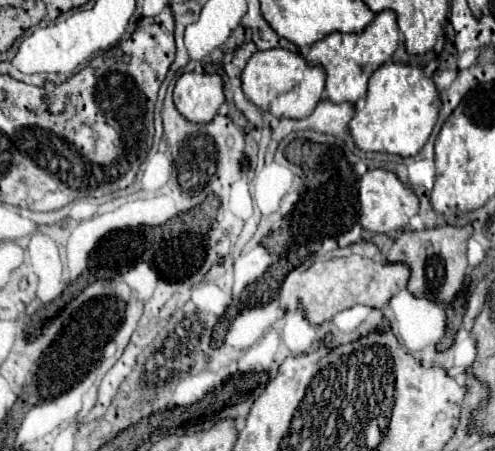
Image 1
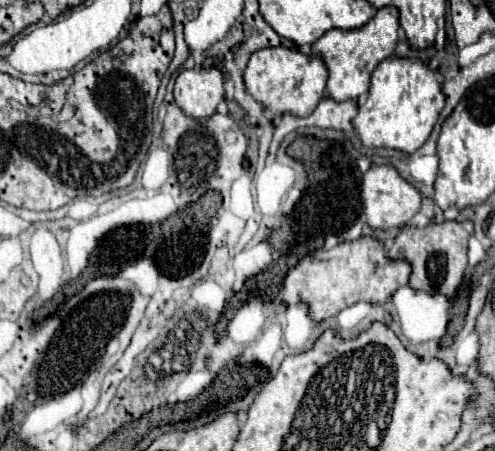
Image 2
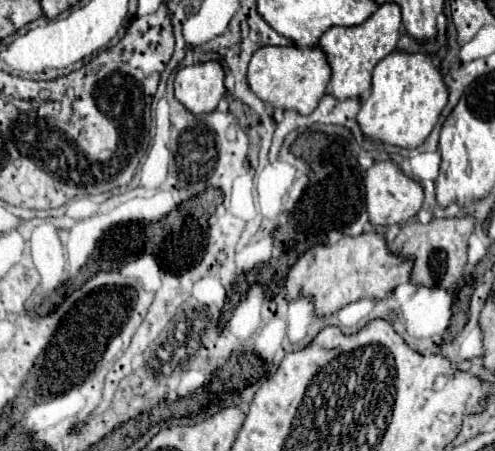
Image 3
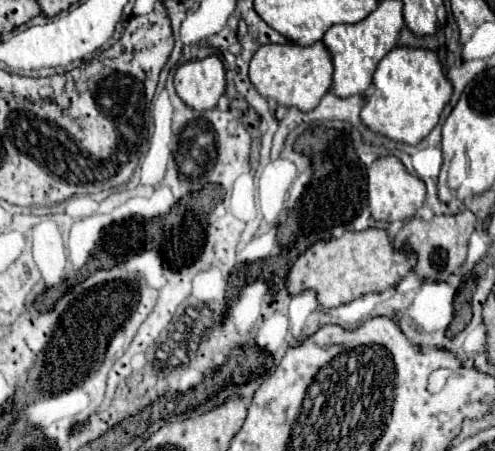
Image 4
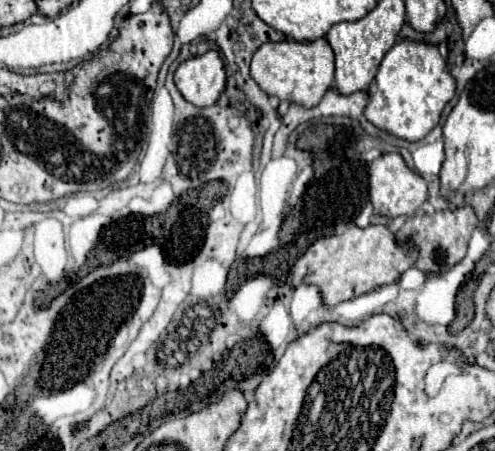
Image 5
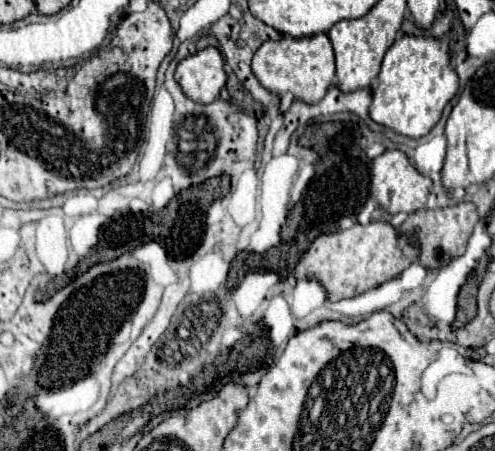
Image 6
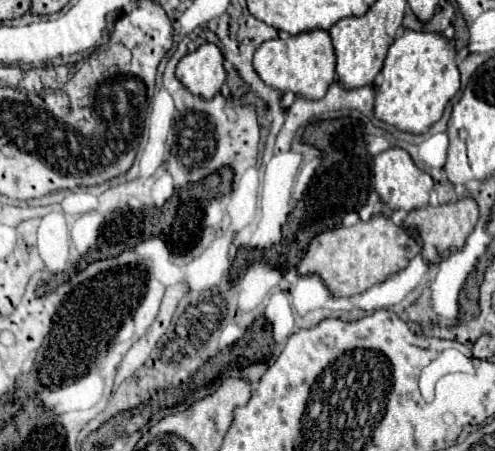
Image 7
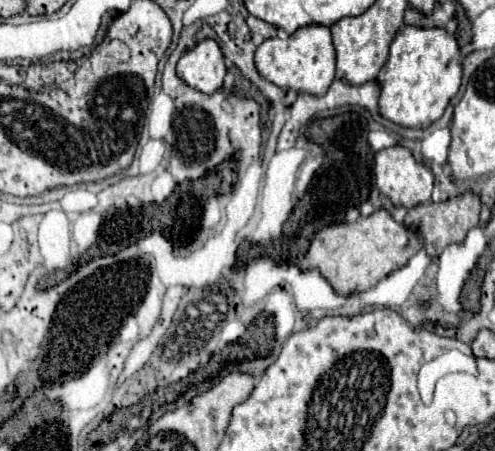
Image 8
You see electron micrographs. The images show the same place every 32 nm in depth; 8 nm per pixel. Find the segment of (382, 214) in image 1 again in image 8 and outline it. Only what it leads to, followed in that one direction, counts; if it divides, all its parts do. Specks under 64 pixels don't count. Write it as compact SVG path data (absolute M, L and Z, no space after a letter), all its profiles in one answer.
M392 146L386 150L380 150L374 156L374 174L376 174L376 188L394 204L404 208L414 208L418 204L430 202L430 192L434 184L434 174L424 168L424 164L418 164L412 152L404 146Z

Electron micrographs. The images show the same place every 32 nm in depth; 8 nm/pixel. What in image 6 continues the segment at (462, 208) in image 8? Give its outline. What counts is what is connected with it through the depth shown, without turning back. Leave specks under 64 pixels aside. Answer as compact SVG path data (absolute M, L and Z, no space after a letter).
M470 202L456 204L452 208L438 208L438 210L418 210L406 218L406 222L400 228L400 234L404 236L414 236L416 242L420 244L420 256L418 262L428 268L436 270L444 264L448 264L452 258L458 258L466 250L466 242L478 222L478 212L476 206Z

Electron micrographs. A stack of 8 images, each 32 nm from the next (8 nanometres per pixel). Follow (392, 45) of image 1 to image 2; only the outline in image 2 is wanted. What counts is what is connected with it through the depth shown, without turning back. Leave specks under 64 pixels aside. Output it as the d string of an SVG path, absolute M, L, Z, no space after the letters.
M382 8L360 30L348 30L348 32L330 30L312 44L310 54L320 56L328 70L326 92L332 100L336 100L336 102L358 100L362 94L368 92L368 80L370 80L374 68L382 60L386 60L394 54L394 48L398 44L398 28L400 28L400 24L398 24L398 16L396 16L396 8Z

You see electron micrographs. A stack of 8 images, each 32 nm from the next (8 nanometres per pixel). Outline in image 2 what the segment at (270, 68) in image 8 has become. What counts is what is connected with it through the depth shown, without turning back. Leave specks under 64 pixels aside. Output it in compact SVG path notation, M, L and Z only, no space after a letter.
M264 48L250 56L250 62L244 70L244 86L246 92L260 102L264 108L278 114L292 116L308 116L314 112L316 104L324 98L324 84L328 72L324 72L324 64L320 60L308 60L308 54L290 48Z

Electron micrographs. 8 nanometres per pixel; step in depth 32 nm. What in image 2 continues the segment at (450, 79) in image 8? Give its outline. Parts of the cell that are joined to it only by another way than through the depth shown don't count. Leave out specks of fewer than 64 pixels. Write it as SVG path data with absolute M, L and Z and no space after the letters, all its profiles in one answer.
M390 56L372 72L368 98L358 110L352 124L362 146L390 148L412 154L428 140L442 108L444 94L436 80L436 72L428 70L422 60L404 60Z

